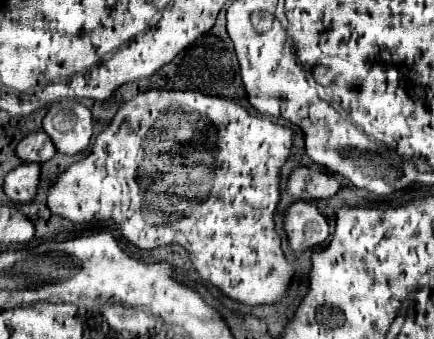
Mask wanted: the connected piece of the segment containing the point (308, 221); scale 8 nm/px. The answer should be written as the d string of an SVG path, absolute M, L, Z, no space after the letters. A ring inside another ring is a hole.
M294 202L288 208L284 222L290 246L298 252L320 246L330 236L328 220L318 212L314 204L308 202Z

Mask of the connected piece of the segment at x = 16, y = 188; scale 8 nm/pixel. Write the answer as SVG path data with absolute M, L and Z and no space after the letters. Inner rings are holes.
M22 164L6 174L4 178L4 194L14 204L26 204L36 196L40 182L40 166L38 164Z

